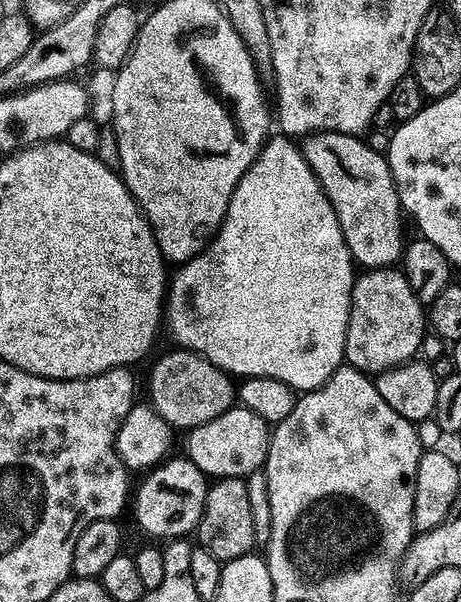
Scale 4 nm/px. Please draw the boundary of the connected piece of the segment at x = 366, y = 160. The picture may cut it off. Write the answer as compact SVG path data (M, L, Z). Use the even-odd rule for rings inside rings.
M319 130L301 142L301 149L311 171L317 176L329 204L333 204L333 212L341 224L341 232L345 236L345 244L349 248L352 259L360 267L378 268L395 266L402 259L405 249L403 226L399 220L401 207L399 194L395 190L395 181L391 169L387 167L387 159L371 146L366 146L362 137L353 134L338 134L335 130Z

